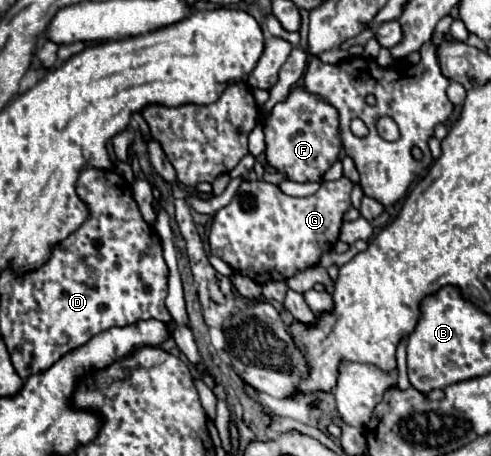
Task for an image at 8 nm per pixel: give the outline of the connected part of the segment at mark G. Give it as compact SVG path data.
M341 177L339 181L323 181L321 189L309 197L289 197L277 185L271 185L263 179L245 179L239 185L231 203L213 215L213 225L209 233L211 253L223 259L235 273L245 275L259 285L267 281L285 281L295 273L313 267L319 261L321 253L335 247L343 223L343 213L351 207L351 189L353 183L347 177Z

